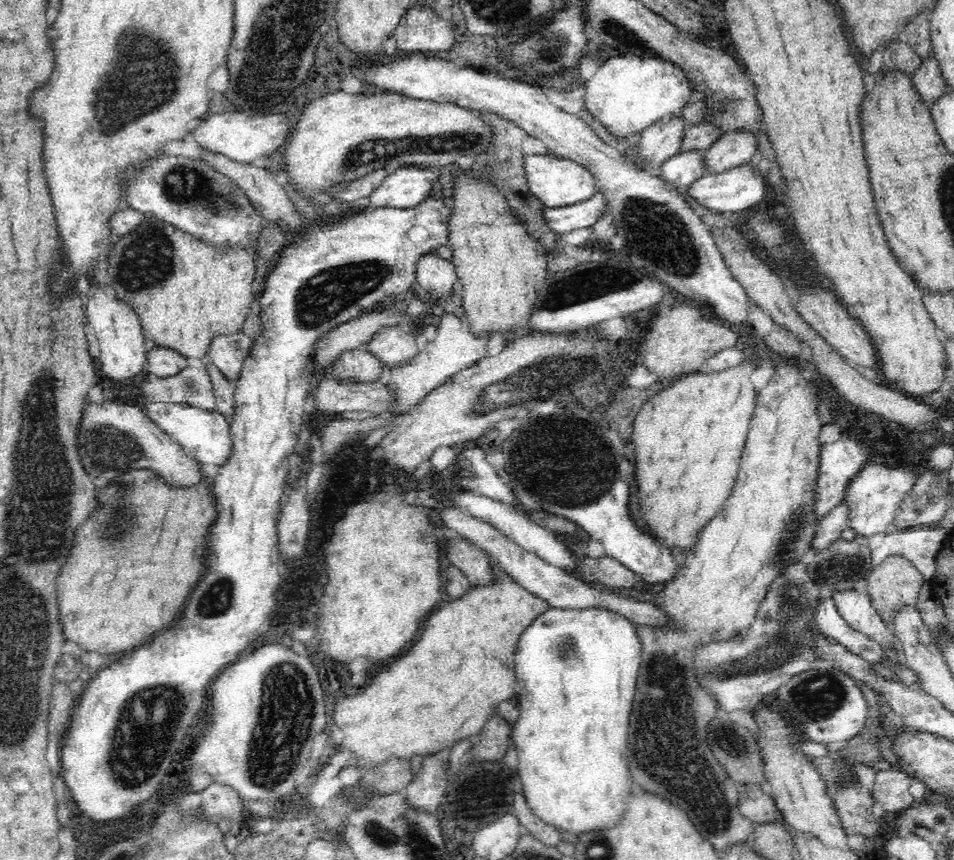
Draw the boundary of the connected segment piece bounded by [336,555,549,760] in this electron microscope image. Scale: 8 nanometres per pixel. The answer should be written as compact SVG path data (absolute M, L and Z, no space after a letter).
M494 555L489 557L490 581L473 584L462 596L428 614L420 640L412 650L384 668L360 696L346 698L338 704L336 722L346 732L346 750L360 752L366 760L382 760L388 754L410 756L414 752L426 754L452 747L454 741L480 732L497 713L498 705L518 693L514 660L518 637L538 614L547 609L549 602L518 583Z

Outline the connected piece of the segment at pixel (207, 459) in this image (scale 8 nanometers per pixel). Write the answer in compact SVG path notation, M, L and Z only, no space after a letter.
M147 402L141 406L143 413L150 418L159 429L162 429L174 442L185 449L185 455L203 463L221 465L231 449L229 433L229 417L218 409L206 409L188 403Z

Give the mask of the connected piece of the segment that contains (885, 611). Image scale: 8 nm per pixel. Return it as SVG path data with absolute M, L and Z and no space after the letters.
M904 553L887 554L886 558L869 572L866 580L868 582L866 592L869 594L874 605L877 606L882 617L888 622L891 622L889 614L894 607L897 607L900 603L916 602L920 588L927 581L924 573L918 567L918 563L914 559L910 559L908 555L904 555Z

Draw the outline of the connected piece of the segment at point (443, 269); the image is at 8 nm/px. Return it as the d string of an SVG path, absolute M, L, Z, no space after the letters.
M436 249L427 250L421 255L416 264L415 280L430 295L444 298L458 282L456 268L452 262L442 258Z

